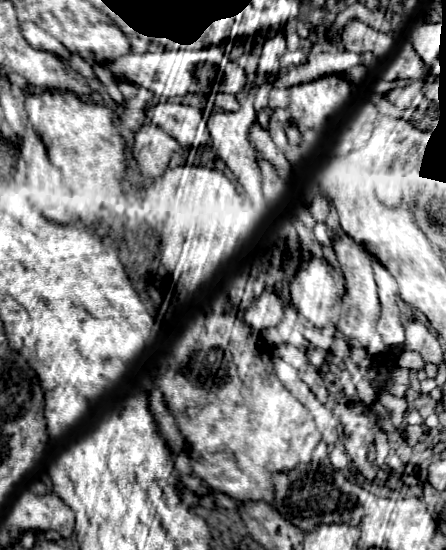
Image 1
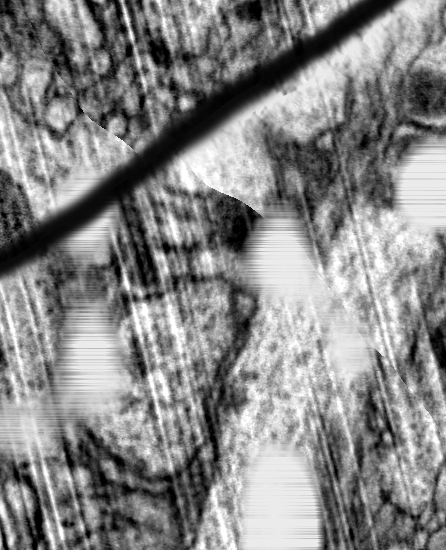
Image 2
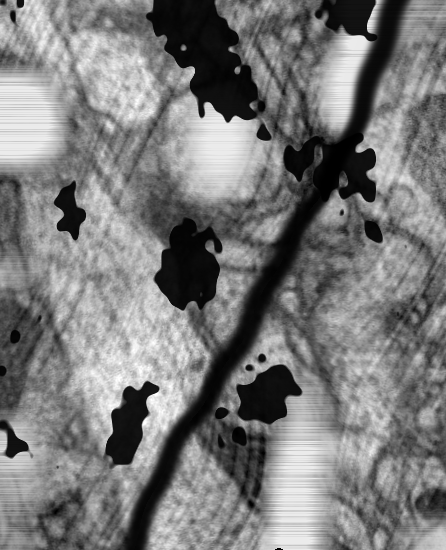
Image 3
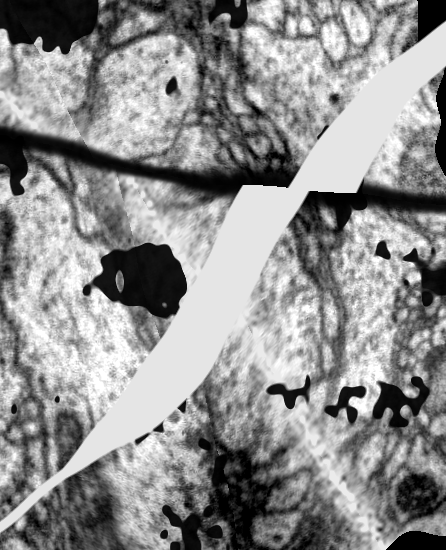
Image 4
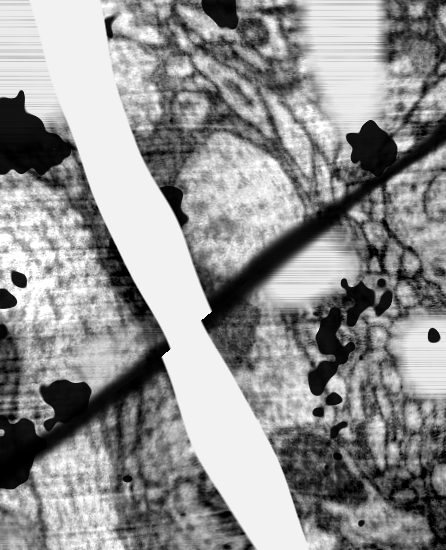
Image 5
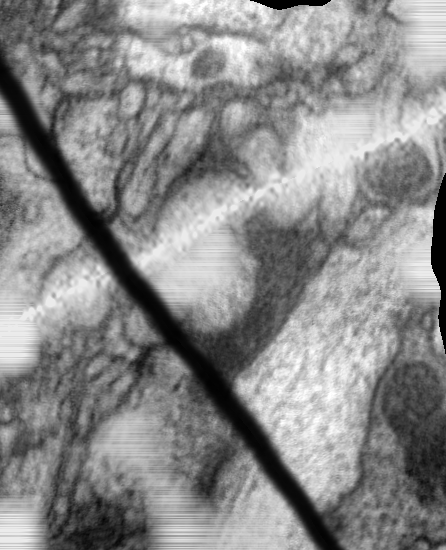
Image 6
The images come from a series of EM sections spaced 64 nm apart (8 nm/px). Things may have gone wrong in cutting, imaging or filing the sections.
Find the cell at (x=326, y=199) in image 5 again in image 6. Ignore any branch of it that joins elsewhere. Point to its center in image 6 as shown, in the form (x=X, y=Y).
(x=135, y=196)

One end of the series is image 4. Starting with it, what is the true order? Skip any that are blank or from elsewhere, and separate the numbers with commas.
4, 2, 3, 6, 1, 5

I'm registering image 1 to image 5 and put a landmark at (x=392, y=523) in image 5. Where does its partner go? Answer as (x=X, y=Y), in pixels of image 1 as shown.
(x=391, y=521)

